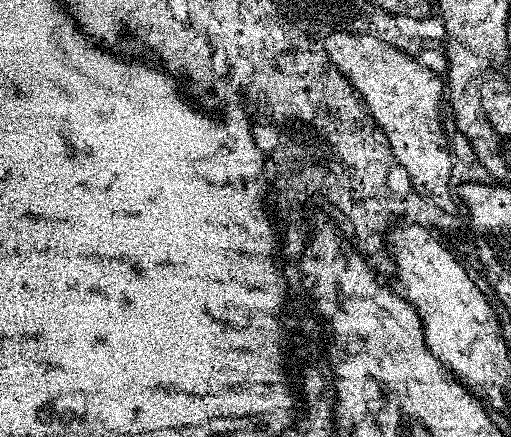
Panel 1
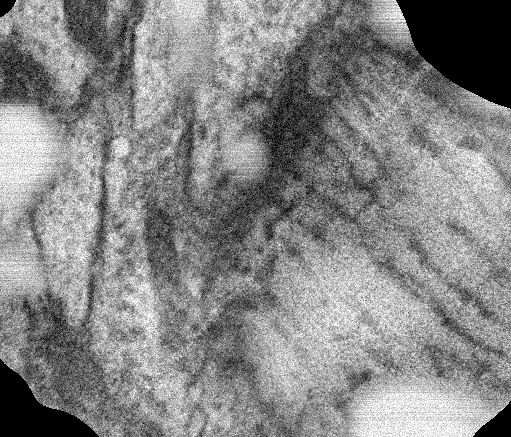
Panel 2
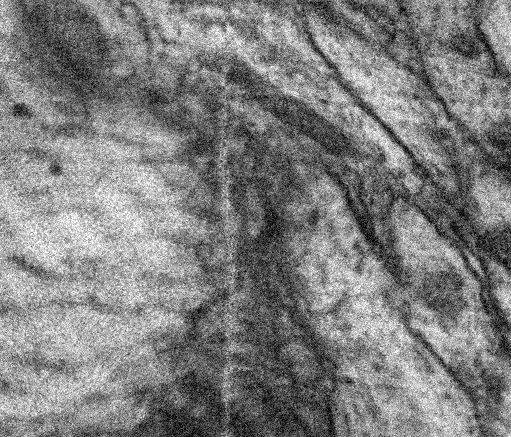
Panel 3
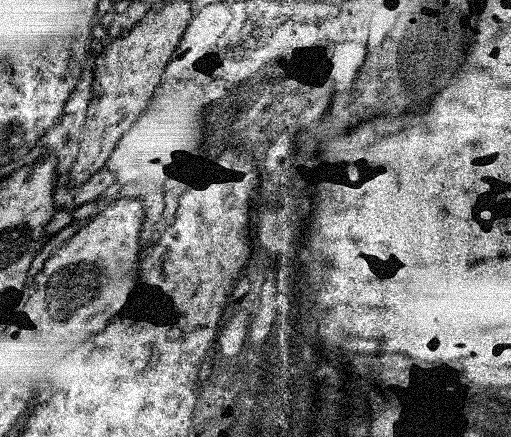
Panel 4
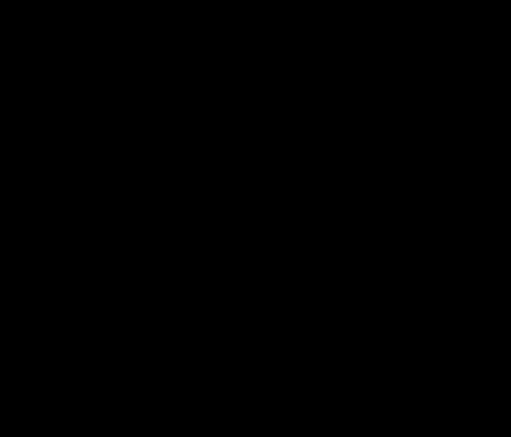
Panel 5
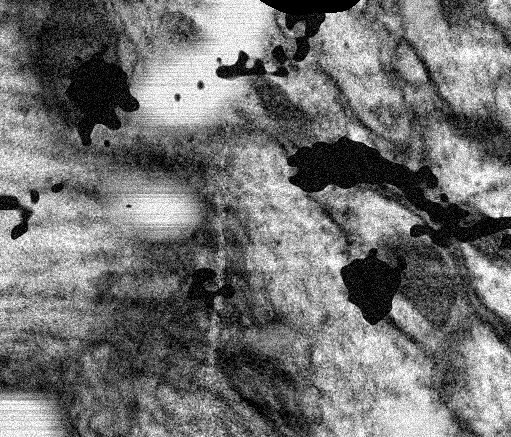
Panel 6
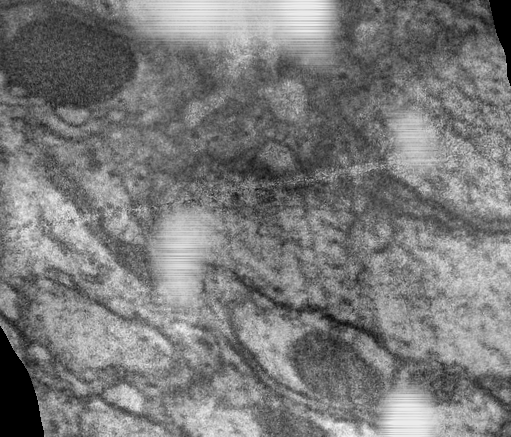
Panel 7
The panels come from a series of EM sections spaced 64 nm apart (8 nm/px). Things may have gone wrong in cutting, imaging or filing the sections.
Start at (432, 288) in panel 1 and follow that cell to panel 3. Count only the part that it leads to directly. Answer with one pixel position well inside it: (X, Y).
(445, 303)

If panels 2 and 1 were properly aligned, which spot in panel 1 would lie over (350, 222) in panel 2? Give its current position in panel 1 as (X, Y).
(186, 275)

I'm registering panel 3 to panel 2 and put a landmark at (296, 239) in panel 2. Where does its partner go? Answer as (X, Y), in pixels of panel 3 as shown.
(213, 225)

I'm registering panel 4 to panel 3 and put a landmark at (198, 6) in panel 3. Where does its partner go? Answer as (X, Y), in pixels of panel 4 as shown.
(323, 6)

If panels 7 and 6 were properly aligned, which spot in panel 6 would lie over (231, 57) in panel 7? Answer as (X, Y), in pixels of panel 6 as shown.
(84, 228)

